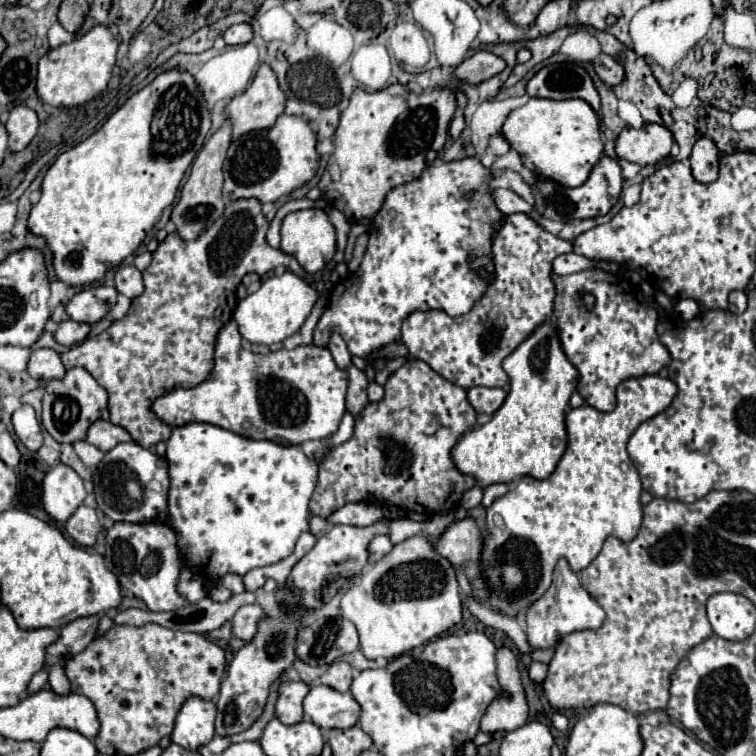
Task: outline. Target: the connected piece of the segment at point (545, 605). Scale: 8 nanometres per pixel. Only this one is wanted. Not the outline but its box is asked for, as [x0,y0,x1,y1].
[526,559,606,649]

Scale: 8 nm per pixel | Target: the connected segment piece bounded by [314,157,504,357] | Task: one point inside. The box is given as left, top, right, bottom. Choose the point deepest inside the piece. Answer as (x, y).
(417, 259)

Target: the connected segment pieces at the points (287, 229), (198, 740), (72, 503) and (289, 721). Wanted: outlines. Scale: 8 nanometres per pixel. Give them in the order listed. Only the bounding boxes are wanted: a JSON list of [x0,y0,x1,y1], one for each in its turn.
[[280,209,336,273],[170,697,216,751],[42,465,86,521],[276,681,308,725]]

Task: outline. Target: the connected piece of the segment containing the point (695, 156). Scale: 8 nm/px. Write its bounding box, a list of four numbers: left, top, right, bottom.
[690,137,720,183]

